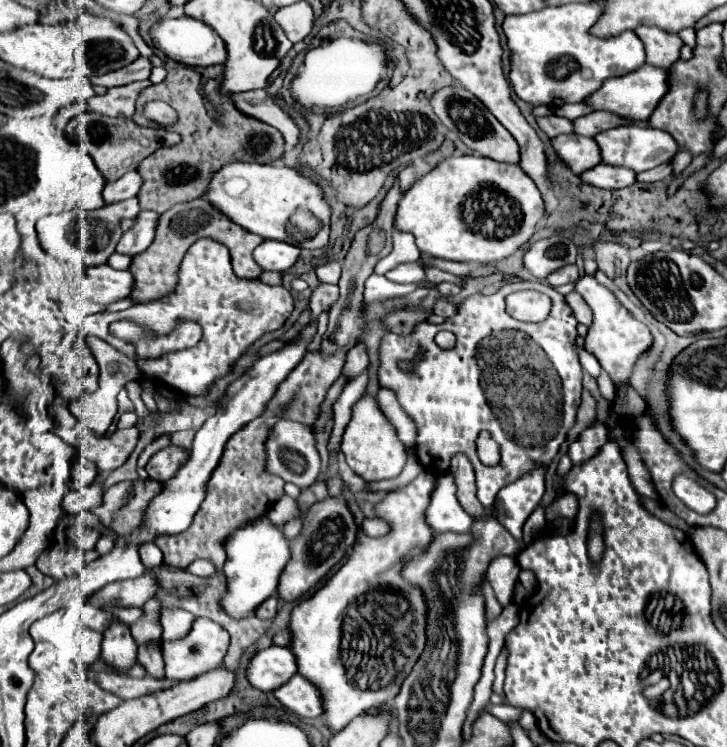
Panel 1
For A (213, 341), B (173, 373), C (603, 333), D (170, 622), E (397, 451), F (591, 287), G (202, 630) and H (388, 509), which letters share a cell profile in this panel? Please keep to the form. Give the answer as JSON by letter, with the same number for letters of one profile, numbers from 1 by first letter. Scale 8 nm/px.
{"A":1,"B":1,"C":2,"D":3,"E":4,"F":2,"G":5,"H":6}

